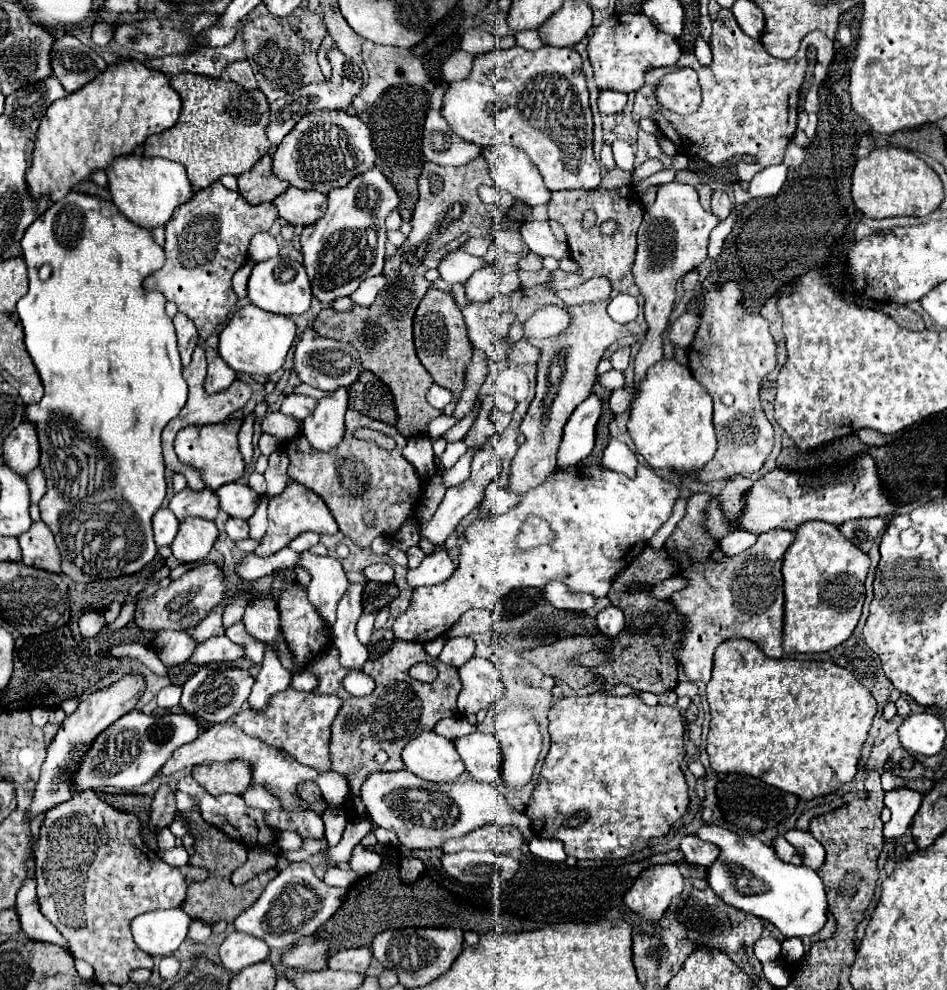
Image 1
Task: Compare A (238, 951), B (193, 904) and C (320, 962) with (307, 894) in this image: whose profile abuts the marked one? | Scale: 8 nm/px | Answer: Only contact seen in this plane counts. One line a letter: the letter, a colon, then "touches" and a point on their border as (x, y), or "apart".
A: touches (254, 937)
B: touches (254, 900)
C: touches (295, 942)

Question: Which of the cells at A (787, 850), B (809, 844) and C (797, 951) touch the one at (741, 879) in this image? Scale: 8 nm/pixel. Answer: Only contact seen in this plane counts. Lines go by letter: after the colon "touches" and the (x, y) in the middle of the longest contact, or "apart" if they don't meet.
A: touches (783, 859)
B: touches (809, 867)
C: touches (792, 937)

